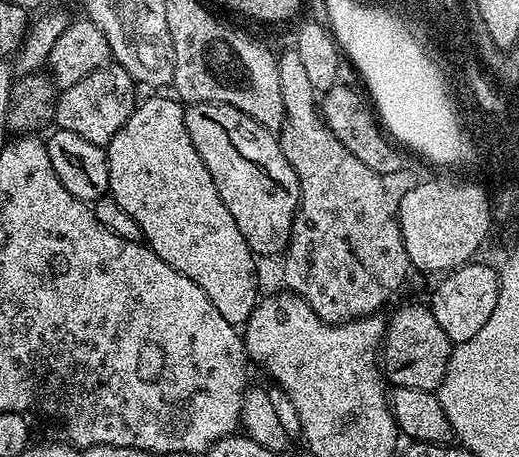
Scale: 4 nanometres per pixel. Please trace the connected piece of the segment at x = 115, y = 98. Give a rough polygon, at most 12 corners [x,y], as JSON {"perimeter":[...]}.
{"perimeter":[[107,64],[59,93],[54,122],[105,148],[135,105]]}

